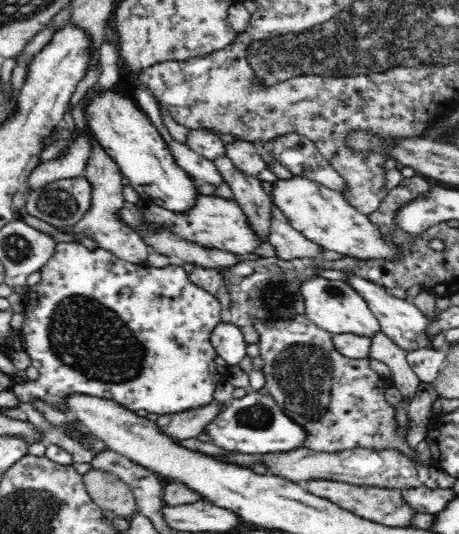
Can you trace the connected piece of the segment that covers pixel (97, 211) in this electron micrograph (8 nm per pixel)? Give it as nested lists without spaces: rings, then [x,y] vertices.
[[[93,141],[93,153],[91,159],[87,163],[87,171],[85,178],[91,184],[92,198],[89,209],[84,213],[79,223],[71,230],[83,234],[83,236],[92,239],[100,248],[106,249],[114,253],[121,260],[132,263],[142,264],[148,260],[152,251],[143,236],[129,226],[123,216],[121,216],[121,207],[125,204],[123,198],[123,183],[121,182],[122,171],[120,167]]]

